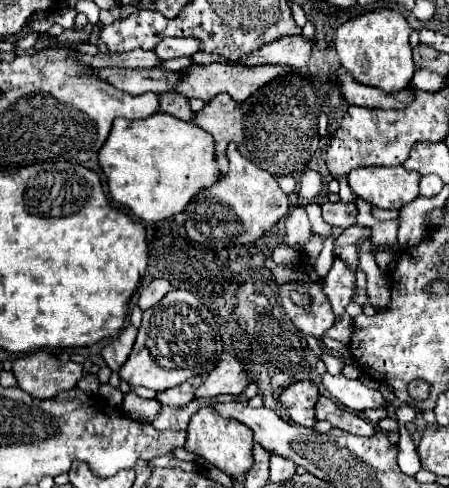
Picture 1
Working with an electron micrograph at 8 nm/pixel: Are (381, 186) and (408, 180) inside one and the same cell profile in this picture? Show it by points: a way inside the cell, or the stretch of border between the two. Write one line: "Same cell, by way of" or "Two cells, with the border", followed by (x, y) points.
Same cell, by way of (395, 182)

